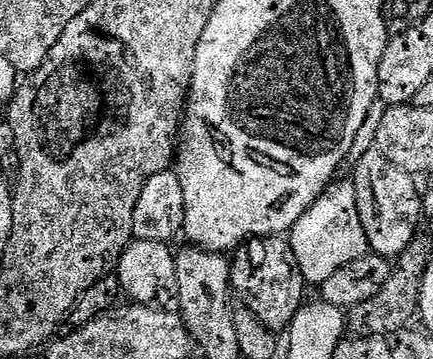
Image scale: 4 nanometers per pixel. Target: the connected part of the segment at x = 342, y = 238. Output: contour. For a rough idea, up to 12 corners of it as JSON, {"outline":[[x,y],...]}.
{"outline":[[334,181],[289,231],[308,285],[363,252],[354,181]]}

